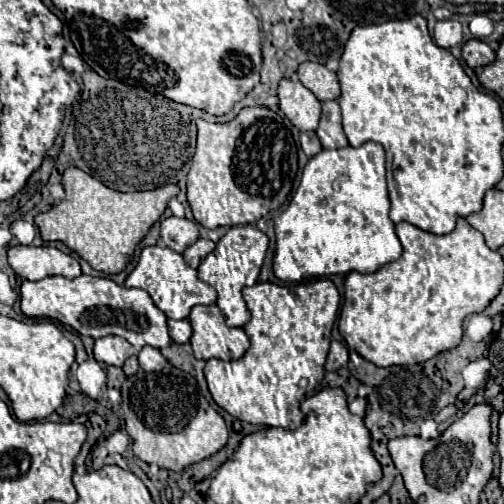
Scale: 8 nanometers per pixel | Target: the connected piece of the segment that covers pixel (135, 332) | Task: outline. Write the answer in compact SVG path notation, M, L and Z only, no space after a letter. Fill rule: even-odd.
M56 275L40 281L22 281L20 309L26 317L52 319L92 339L120 335L136 351L140 351L144 345L162 349L172 343L166 327L166 315L152 303L150 295L144 289L128 289L106 277L80 275L76 279L66 279Z

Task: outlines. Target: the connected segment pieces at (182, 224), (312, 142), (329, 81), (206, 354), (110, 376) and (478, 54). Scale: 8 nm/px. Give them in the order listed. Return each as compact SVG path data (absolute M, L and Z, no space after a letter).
M172 215L160 223L160 239L172 251L182 253L188 245L192 245L198 239L198 227L186 217L178 219Z
M306 131L306 133L300 133L300 143L302 143L302 151L306 153L306 157L314 157L316 153L322 151L322 145L320 145L320 139L314 131Z
M302 63L298 67L298 79L320 101L328 101L328 99L338 99L340 97L340 85L338 85L336 73L326 69L320 63Z
M196 305L188 317L192 325L192 351L196 359L208 361L212 357L232 361L240 359L250 347L248 335L242 327L230 329L218 305Z
M109 366L106 370L107 375L107 386L109 388L120 389L124 381L126 380L126 375L124 374L121 367Z
M470 39L464 43L462 47L462 57L464 61L468 63L468 67L476 69L476 67L482 67L482 65L488 65L494 61L496 53L480 39Z

